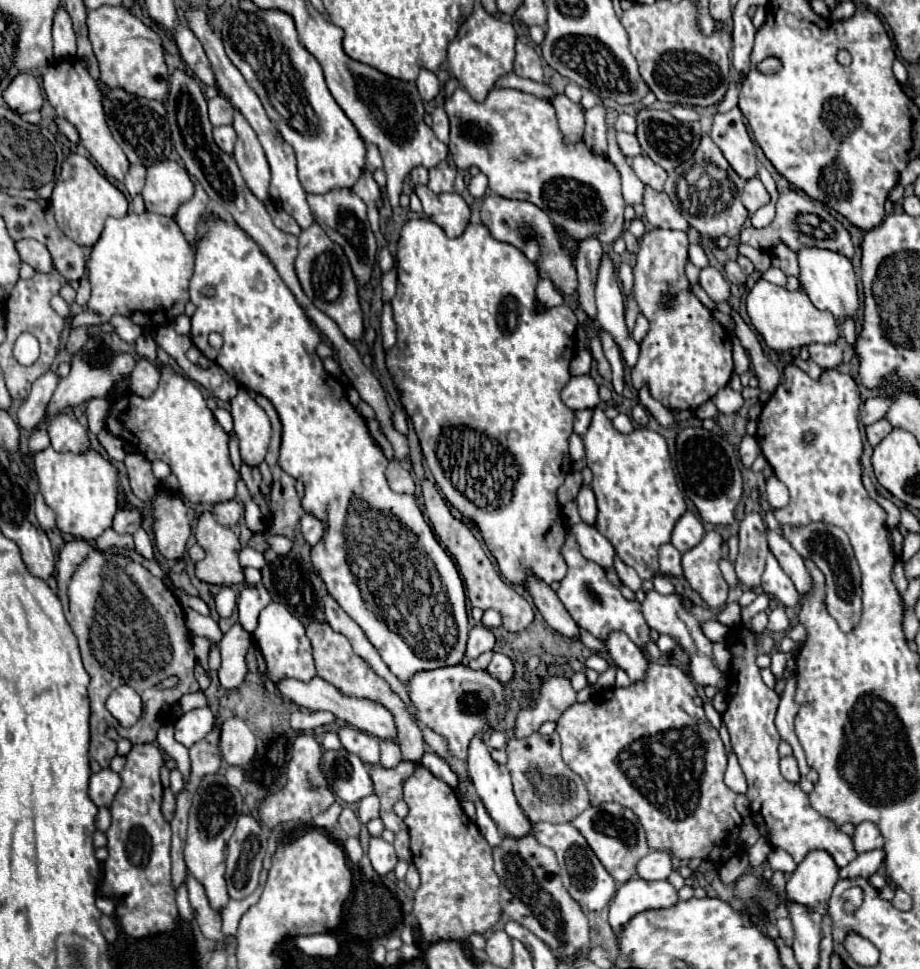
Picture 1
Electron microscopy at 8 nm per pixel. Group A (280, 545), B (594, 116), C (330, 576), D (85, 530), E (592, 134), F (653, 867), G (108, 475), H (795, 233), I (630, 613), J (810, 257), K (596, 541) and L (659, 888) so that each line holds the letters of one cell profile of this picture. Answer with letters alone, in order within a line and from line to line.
A
B E
C
D G
F
H
I
J
K
L

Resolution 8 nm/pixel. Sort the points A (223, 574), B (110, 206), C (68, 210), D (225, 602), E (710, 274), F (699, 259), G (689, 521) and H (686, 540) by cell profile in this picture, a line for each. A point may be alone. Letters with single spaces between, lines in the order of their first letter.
A
B C
D
E
F
G H

